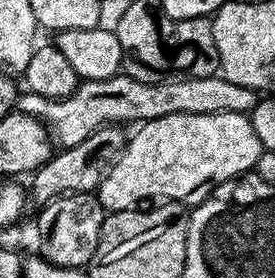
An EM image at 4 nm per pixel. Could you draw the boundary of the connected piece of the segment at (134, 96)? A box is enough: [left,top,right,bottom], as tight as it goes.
[16,73,259,149]

